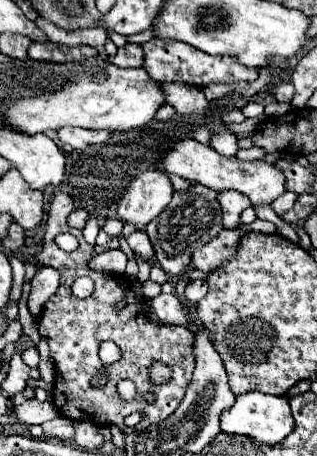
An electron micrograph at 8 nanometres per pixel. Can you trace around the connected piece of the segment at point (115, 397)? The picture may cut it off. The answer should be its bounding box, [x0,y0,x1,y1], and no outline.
[35,193,195,433]

